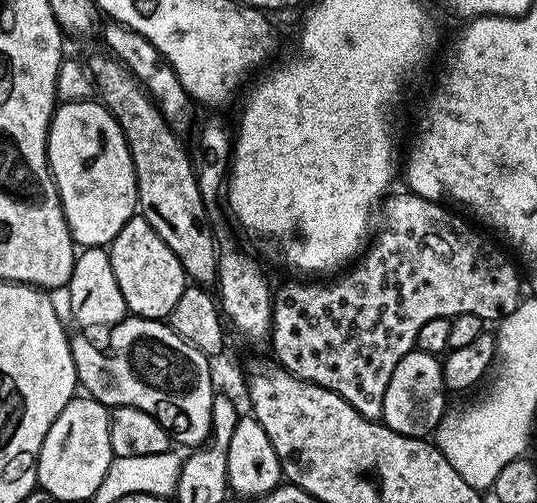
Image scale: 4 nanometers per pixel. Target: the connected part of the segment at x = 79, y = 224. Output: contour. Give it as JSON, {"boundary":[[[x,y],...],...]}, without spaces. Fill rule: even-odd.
{"boundary":[[[97,100],[61,102],[54,109],[53,121],[49,124],[49,140],[45,155],[49,158],[49,170],[53,173],[53,179],[61,197],[61,207],[69,230],[73,233],[74,243],[81,248],[108,247],[119,232],[119,228],[123,228],[123,224],[127,224],[127,220],[134,217],[138,209],[137,181],[131,152],[111,111]]]}

